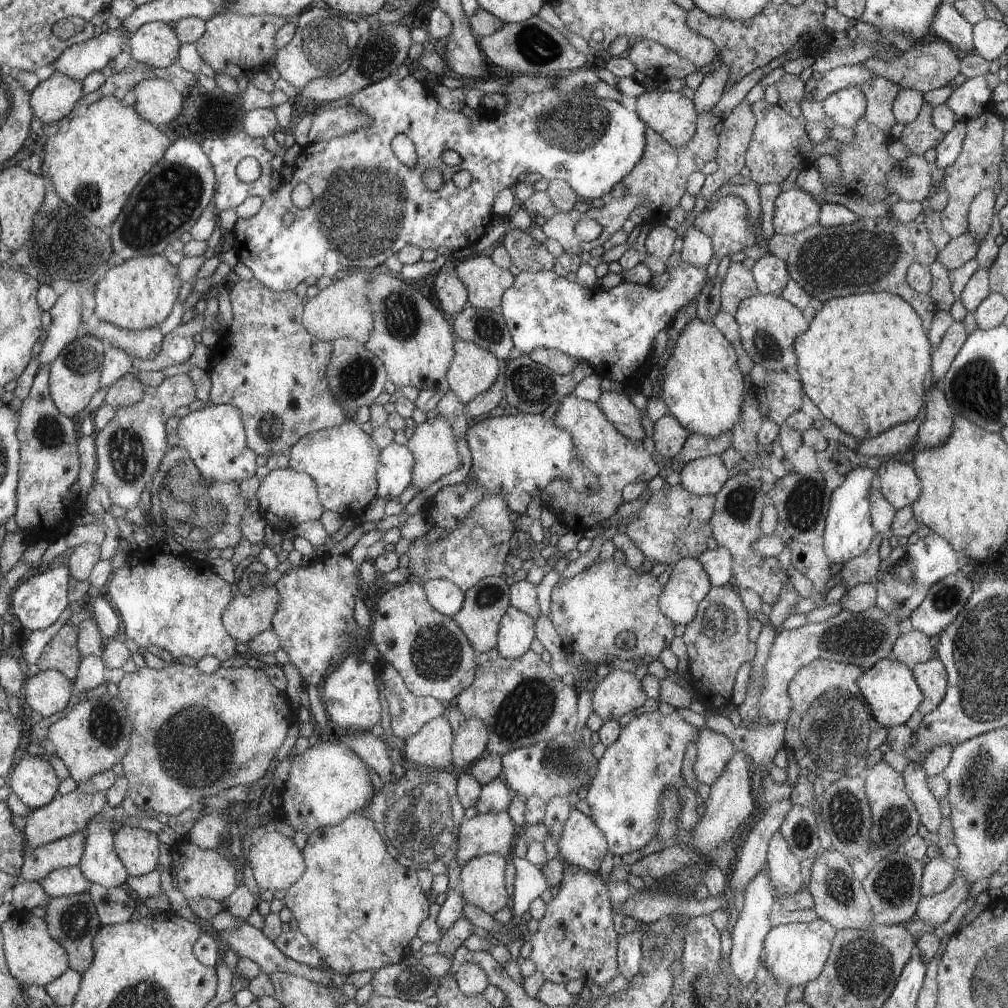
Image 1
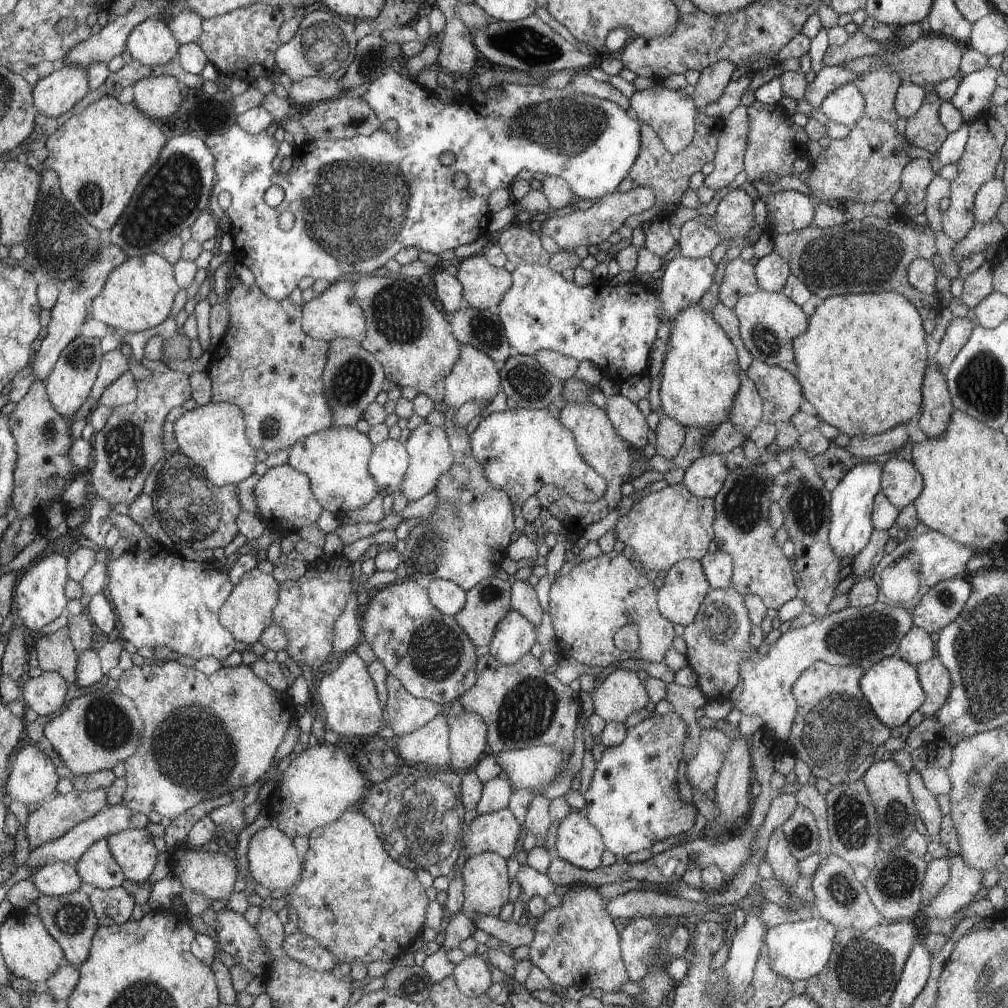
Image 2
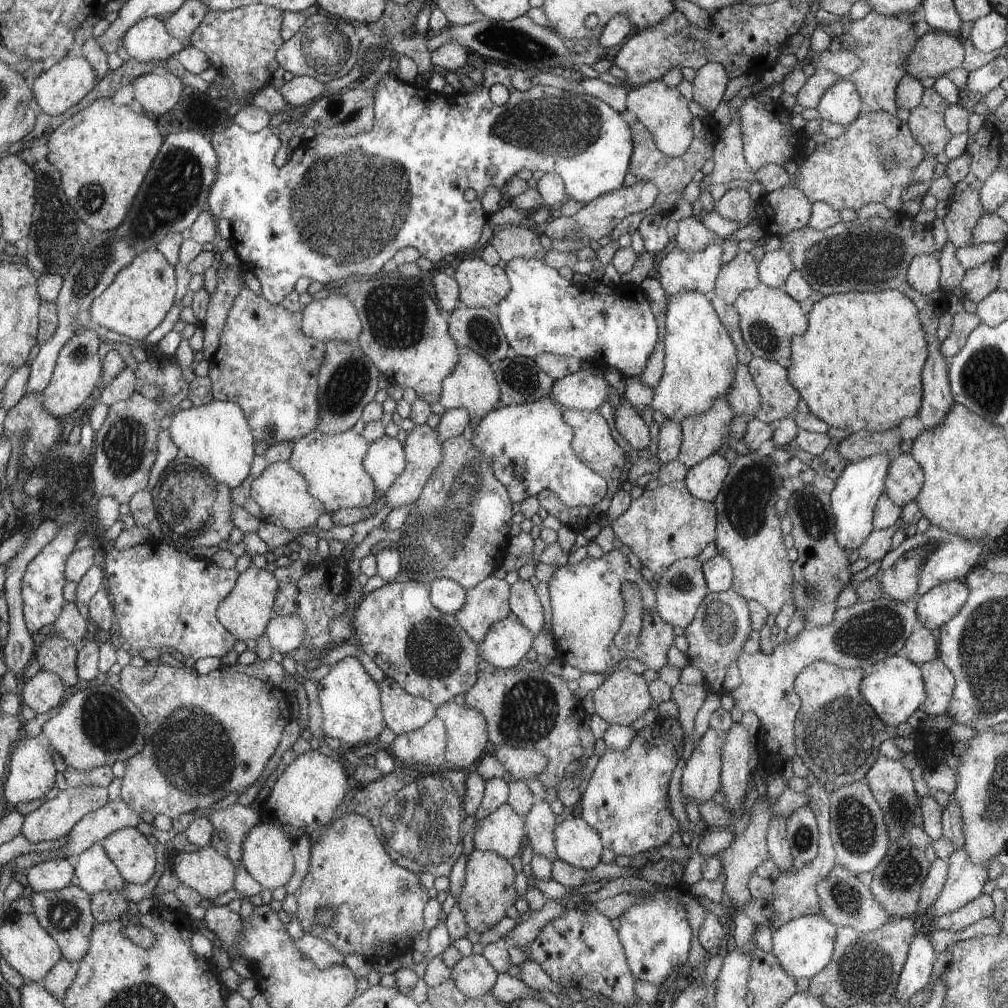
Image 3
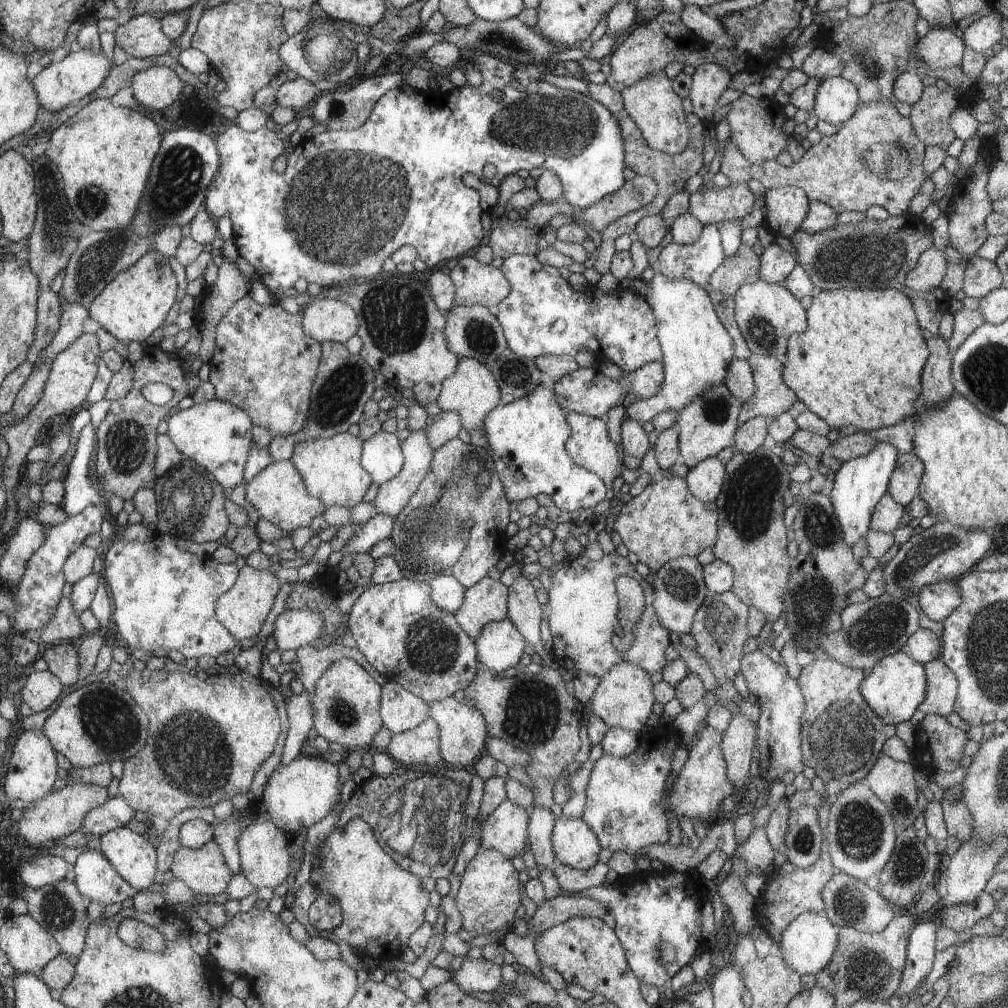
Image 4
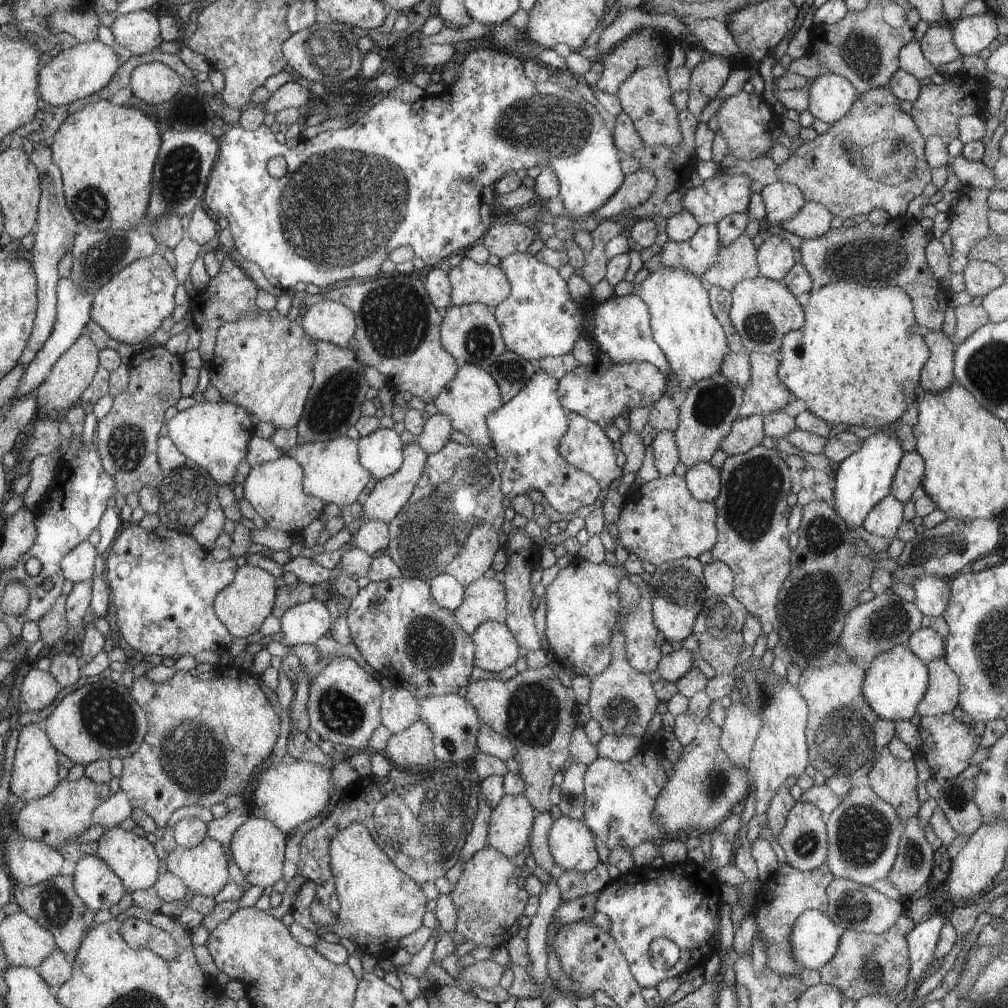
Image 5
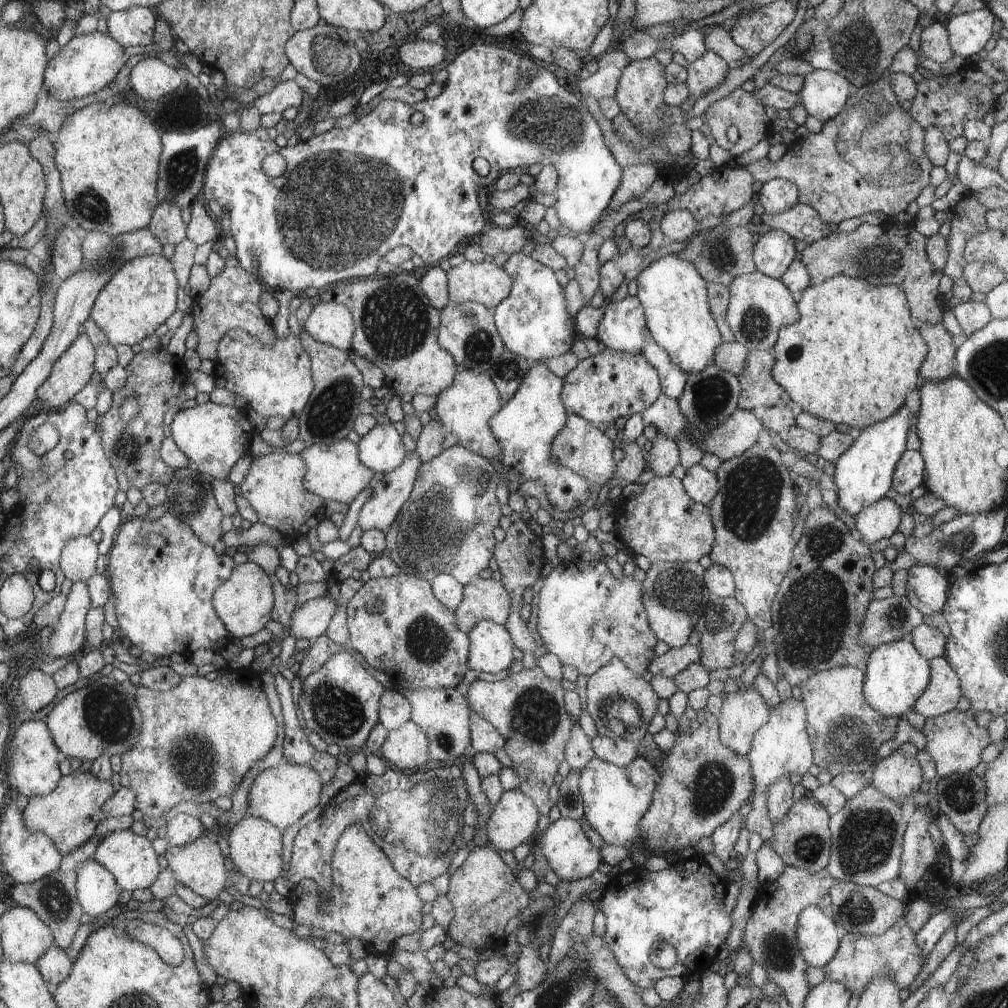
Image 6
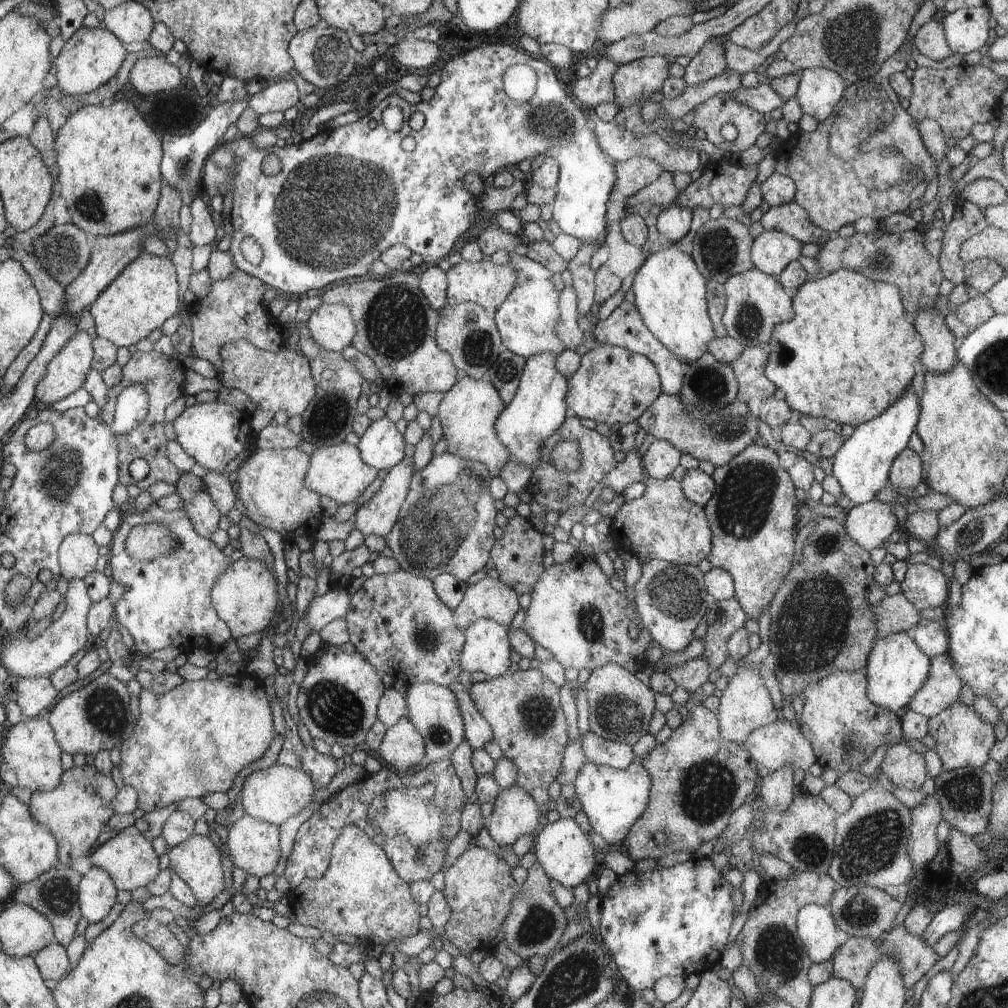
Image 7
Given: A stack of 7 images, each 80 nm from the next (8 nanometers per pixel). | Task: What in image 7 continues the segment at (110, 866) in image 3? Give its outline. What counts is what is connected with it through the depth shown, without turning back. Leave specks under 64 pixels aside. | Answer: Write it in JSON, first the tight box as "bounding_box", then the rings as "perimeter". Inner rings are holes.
{"bounding_box":[79,865,118,922],"perimeter":[[[92,865],[79,884],[79,909],[89,922],[98,922],[116,904],[118,889],[110,875],[102,867]]]}

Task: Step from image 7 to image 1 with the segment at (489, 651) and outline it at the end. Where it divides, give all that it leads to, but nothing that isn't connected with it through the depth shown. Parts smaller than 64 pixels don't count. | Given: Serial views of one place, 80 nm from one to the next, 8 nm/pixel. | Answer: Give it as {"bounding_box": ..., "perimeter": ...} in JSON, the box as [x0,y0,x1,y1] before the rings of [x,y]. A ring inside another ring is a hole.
{"bounding_box":[496,606,534,659],"perimeter":[[[511,606],[501,621],[496,650],[506,659],[522,657],[534,640],[534,620],[522,610]]]}

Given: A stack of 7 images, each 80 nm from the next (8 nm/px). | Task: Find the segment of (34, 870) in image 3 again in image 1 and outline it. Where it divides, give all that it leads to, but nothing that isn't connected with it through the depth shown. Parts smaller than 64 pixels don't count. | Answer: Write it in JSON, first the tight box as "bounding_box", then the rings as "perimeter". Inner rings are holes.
{"bounding_box":[40,866,91,897],"perimeter":[[[80,866],[52,870],[40,883],[50,897],[68,897],[89,891],[91,883]]]}

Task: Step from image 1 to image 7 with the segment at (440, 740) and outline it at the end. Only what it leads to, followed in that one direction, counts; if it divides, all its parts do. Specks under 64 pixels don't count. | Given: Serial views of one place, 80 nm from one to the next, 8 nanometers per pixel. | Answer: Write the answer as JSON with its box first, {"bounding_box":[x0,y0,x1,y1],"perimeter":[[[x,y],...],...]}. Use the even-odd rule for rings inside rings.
{"bounding_box":[378,717,428,770],"perimeter":[[[407,717],[391,726],[378,747],[382,762],[394,766],[394,770],[408,770],[425,762],[428,751],[421,731]]]}

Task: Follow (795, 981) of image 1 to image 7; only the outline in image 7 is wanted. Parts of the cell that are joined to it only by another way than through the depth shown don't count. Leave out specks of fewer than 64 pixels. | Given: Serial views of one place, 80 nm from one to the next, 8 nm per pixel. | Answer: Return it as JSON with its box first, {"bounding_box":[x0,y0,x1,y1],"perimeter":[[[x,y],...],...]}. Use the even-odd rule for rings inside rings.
{"bounding_box":[797,904,838,963],"perimeter":[[[815,904],[804,906],[797,914],[797,931],[807,955],[812,963],[833,960],[838,950],[838,928],[833,914]]]}

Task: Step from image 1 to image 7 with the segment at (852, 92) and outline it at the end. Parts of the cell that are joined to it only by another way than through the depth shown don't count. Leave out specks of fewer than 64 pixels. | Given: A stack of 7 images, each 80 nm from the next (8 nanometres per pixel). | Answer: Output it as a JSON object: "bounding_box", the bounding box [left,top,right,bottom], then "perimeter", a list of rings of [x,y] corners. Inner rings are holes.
{"bounding_box":[795,67,846,122],"perimeter":[[[822,67],[804,69],[800,73],[795,99],[804,113],[822,122],[836,112],[845,96],[846,82],[837,72]]]}

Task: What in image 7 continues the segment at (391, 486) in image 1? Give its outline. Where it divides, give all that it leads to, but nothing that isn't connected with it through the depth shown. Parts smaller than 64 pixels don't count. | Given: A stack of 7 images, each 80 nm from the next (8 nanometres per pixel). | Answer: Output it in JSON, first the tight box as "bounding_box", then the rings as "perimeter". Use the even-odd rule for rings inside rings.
{"bounding_box":[357,417,404,470],"perimeter":[[[384,417],[374,421],[360,437],[357,447],[364,461],[376,470],[390,470],[404,458],[404,439]]]}

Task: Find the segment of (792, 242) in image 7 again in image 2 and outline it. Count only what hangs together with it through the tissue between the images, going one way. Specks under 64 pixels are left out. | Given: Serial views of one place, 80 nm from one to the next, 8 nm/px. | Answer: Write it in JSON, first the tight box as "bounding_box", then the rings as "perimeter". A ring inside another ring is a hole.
{"bounding_box":[757,251,791,292],"perimeter":[[[773,251],[757,260],[757,280],[765,292],[781,292],[791,275],[789,263]]]}

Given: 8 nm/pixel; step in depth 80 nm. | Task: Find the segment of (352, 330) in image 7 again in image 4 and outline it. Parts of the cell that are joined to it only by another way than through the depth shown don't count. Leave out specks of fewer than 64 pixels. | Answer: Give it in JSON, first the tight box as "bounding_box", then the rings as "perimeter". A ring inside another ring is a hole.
{"bounding_box":[302,298,358,344],"perimeter":[[[315,298],[302,312],[304,330],[320,342],[345,344],[358,330],[357,312],[340,300]]]}

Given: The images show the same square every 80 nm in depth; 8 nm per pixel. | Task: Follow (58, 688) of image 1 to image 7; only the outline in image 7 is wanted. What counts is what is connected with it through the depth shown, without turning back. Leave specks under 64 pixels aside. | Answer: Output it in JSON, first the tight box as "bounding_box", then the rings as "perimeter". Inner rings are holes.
{"bounding_box":[12,677,58,719],"perimeter":[[[49,677],[23,678],[17,681],[12,698],[20,706],[23,718],[29,719],[39,716],[44,708],[49,708],[56,694],[58,692]]]}

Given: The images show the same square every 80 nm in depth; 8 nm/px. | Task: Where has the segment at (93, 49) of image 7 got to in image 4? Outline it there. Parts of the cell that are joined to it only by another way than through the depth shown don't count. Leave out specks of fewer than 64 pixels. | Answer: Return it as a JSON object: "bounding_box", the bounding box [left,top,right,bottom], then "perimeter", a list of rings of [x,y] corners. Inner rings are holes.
{"bounding_box":[34,46,112,112],"perimeter":[[[77,46],[60,62],[49,63],[43,69],[37,70],[34,77],[34,90],[37,91],[37,98],[41,100],[43,108],[51,112],[59,112],[66,109],[66,106],[73,105],[82,100],[86,95],[91,94],[102,86],[109,77],[112,63],[103,50],[96,54],[92,50],[79,49]]]}

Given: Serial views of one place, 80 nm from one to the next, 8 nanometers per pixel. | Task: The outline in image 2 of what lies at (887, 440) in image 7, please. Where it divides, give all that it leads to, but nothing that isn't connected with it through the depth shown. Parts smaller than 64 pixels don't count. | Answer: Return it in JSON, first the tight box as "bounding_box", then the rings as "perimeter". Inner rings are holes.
{"bounding_box":[829,462,882,559],"perimeter":[[[861,462],[848,470],[839,481],[838,486],[831,491],[833,520],[829,529],[830,545],[838,552],[841,559],[857,556],[873,534],[872,512],[874,498],[881,491],[882,465],[876,462]]]}

